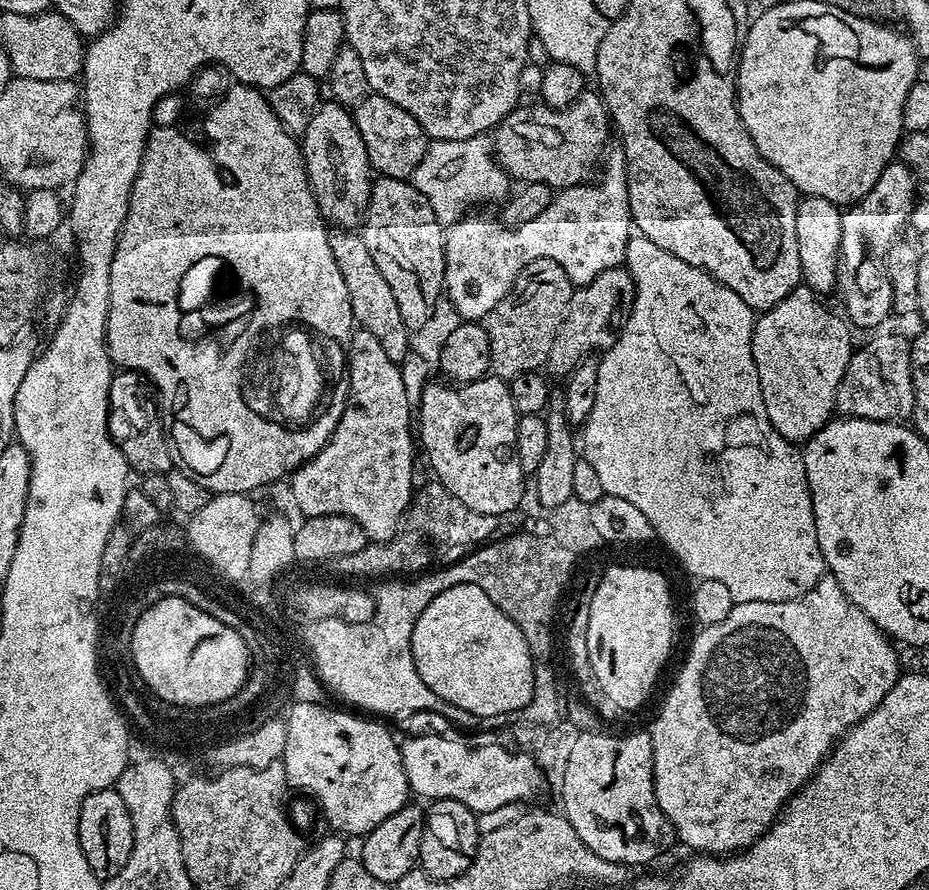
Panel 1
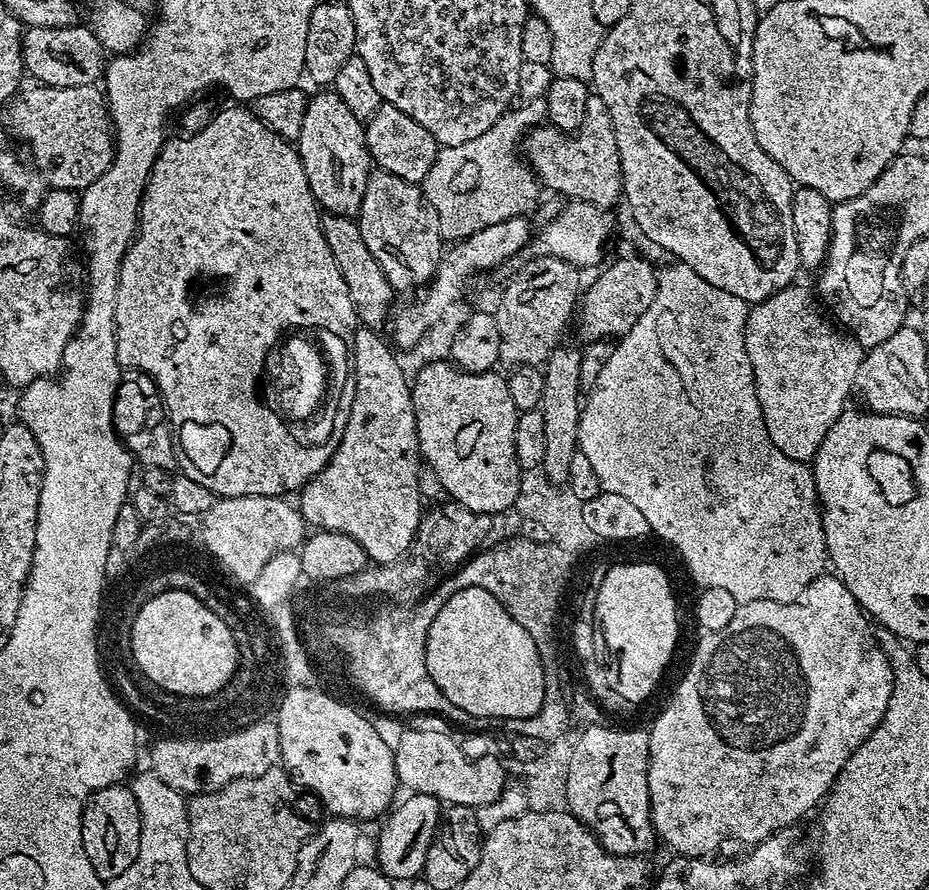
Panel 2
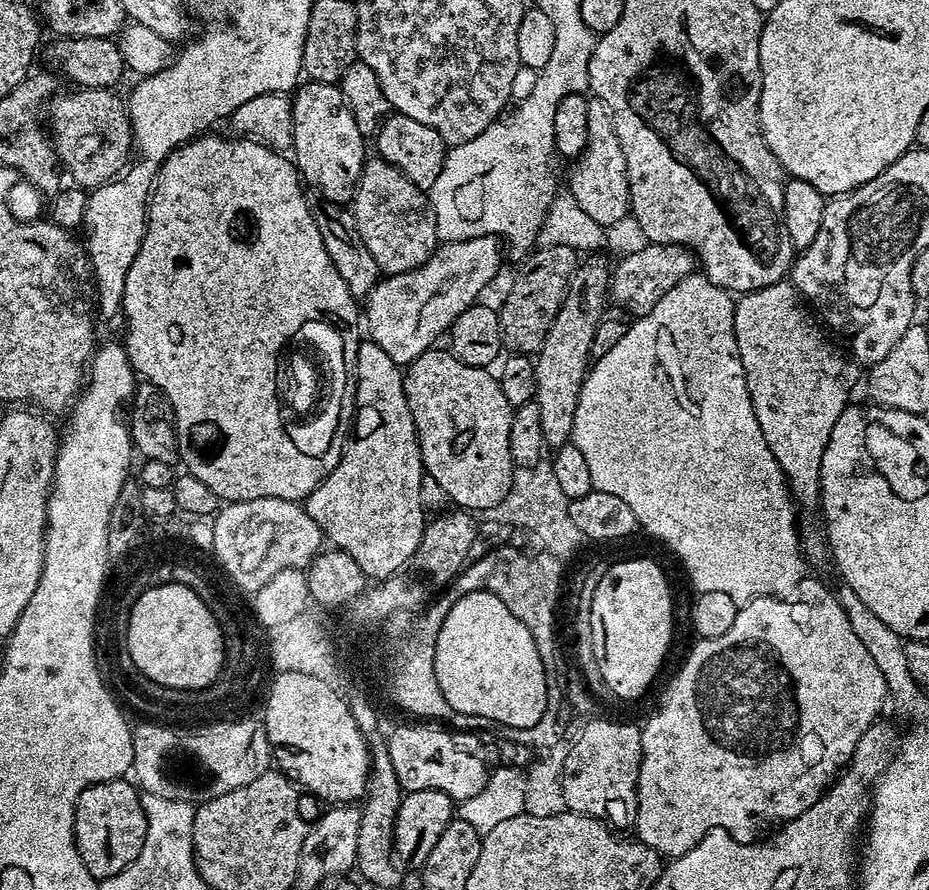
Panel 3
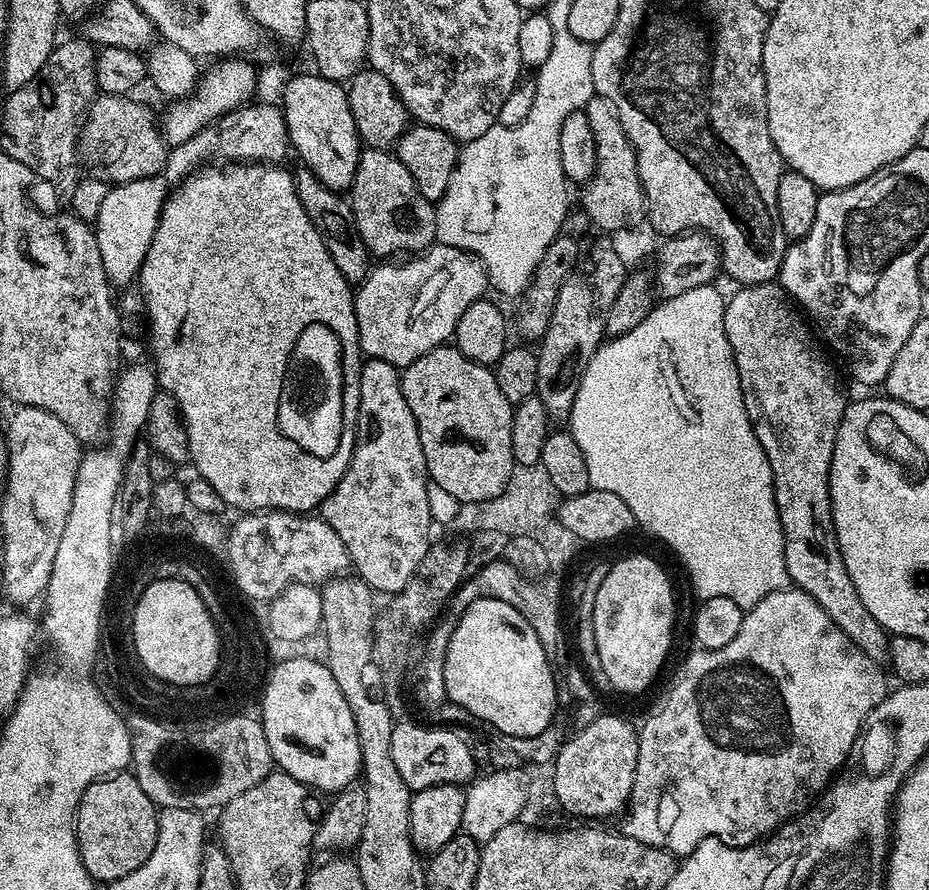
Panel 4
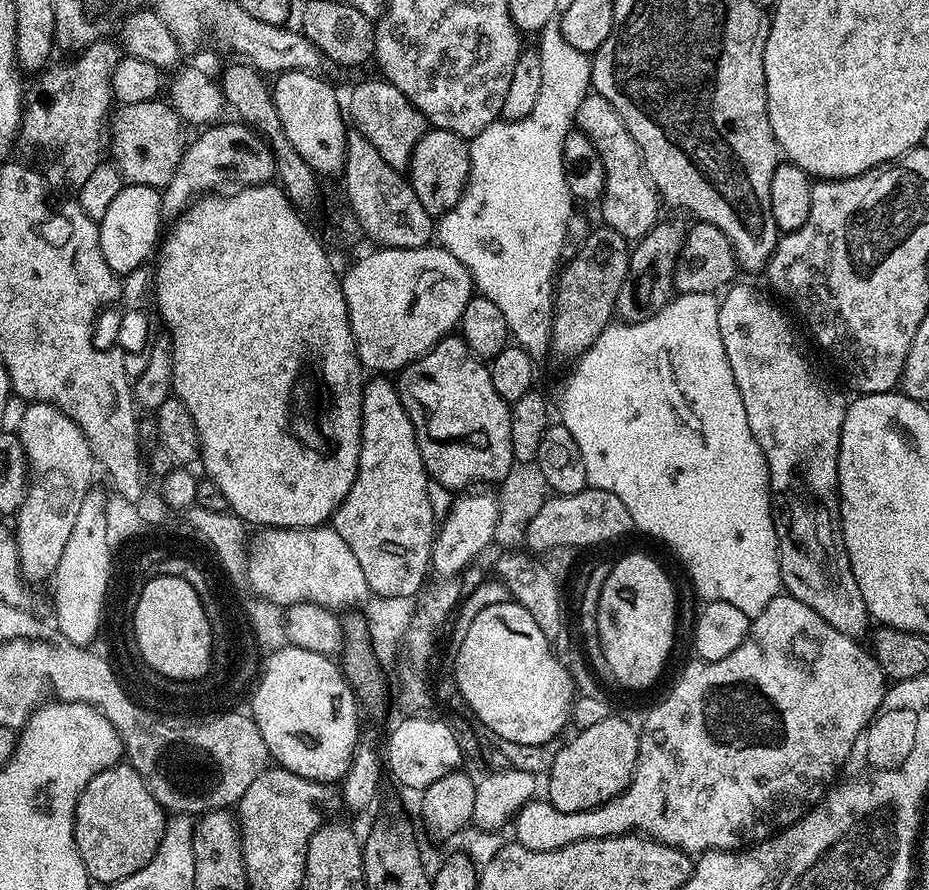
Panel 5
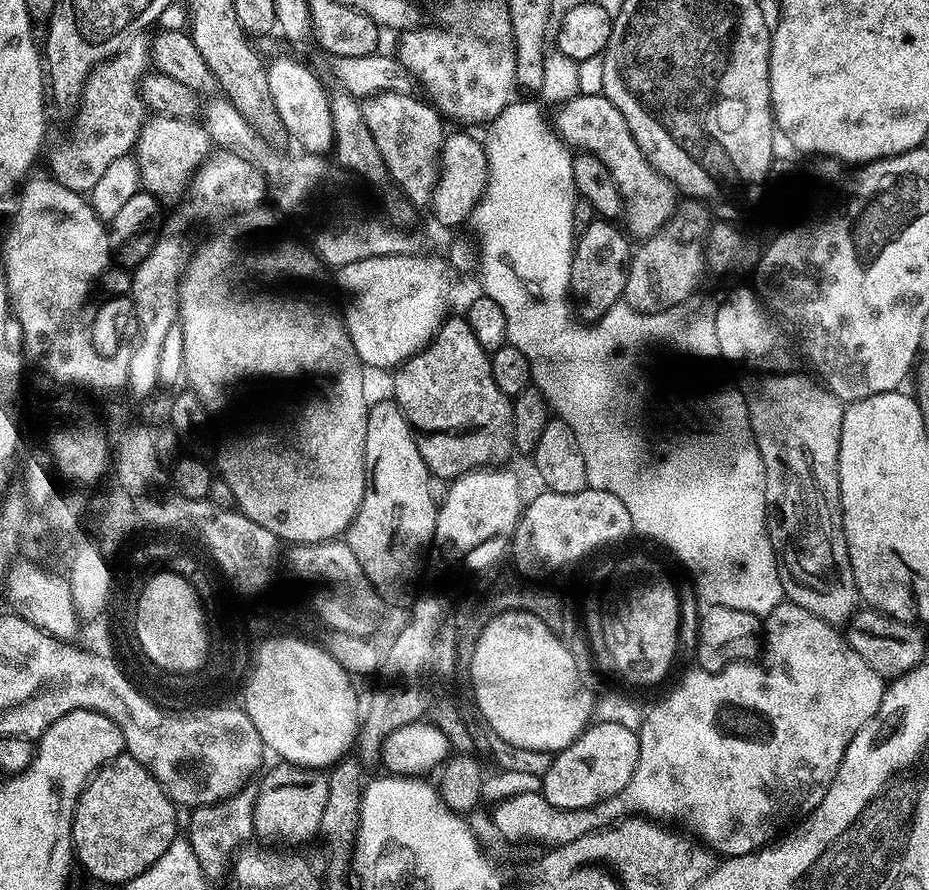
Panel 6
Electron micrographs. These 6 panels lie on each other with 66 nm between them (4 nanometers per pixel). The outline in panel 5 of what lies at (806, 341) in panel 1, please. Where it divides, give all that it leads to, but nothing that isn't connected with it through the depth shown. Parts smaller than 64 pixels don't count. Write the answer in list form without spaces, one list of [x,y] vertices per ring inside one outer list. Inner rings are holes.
[[[733,283],[719,297],[718,334],[722,334],[722,346],[726,346],[730,370],[734,370],[734,382],[738,382],[742,406],[746,406],[746,422],[750,422],[750,434],[754,434],[766,458],[772,519],[776,521],[780,555],[780,583],[787,595],[798,598],[798,602],[806,602],[806,606],[830,622],[834,630],[853,638],[867,637],[870,632],[868,607],[862,598],[862,590],[858,590],[858,582],[854,582],[850,558],[846,554],[840,529],[838,454],[842,422],[849,401],[844,400],[843,394],[812,365],[791,322],[775,304],[777,301],[763,287],[760,289],[752,284],[740,283]]]

